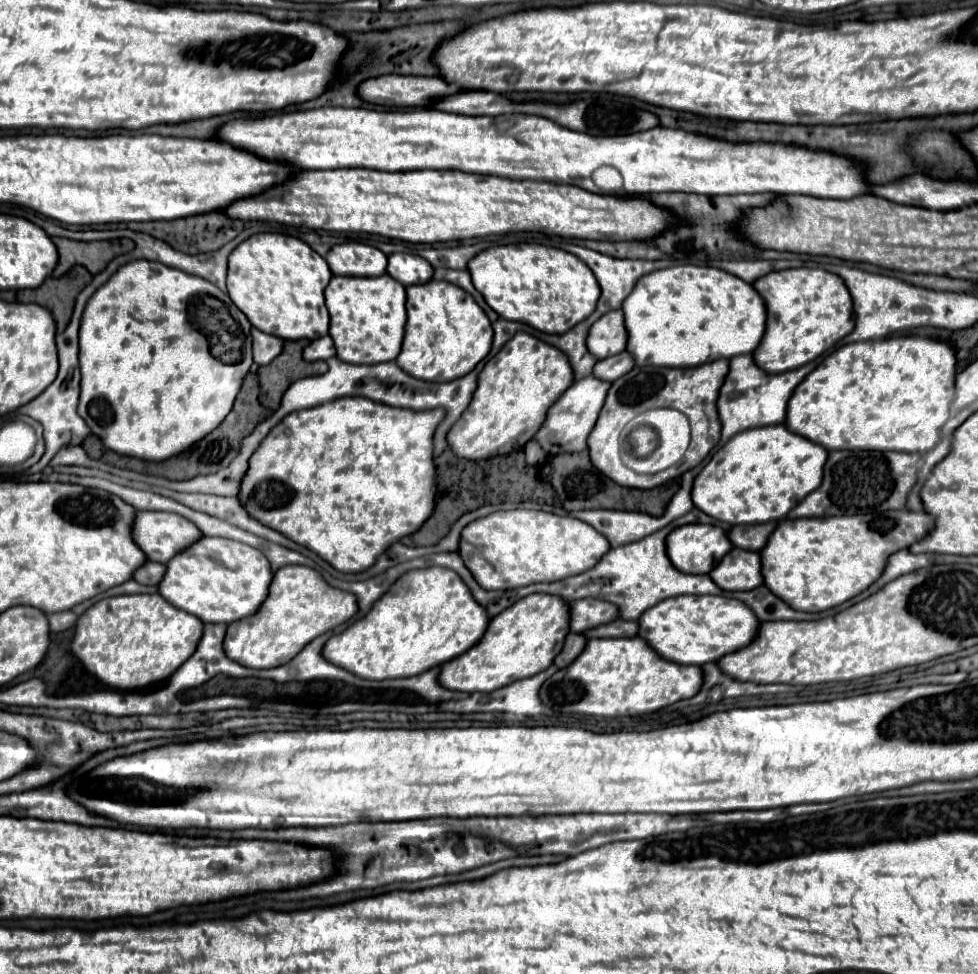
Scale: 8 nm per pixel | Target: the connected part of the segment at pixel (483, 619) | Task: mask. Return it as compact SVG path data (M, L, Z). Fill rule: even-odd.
M444 567L404 573L370 613L324 645L330 663L364 679L402 679L440 667L466 653L486 633L490 615L472 597L458 573Z

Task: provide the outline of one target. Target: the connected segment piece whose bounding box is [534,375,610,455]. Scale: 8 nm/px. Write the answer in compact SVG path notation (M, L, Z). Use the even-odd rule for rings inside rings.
M594 375L584 377L574 381L574 385L556 401L556 405L548 411L548 417L540 431L536 433L536 441L542 445L542 449L548 455L560 455L560 453L574 453L574 451L584 451L586 449L586 439L590 431L596 425L598 413L604 405L606 393L610 389L608 381L600 381Z

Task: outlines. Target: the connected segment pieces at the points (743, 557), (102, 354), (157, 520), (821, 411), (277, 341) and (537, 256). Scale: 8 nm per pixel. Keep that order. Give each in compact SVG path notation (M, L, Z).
M734 547L716 569L710 573L712 581L724 591L750 591L764 583L760 553Z
M130 261L90 297L84 309L80 325L82 393L78 415L108 449L120 455L146 461L164 461L180 455L212 433L230 413L252 365L250 329L246 315L206 279L154 261Z
M138 511L132 533L148 561L160 563L168 563L172 555L182 553L202 539L202 531L192 521L162 511Z
M890 337L880 341L864 341L864 343L848 343L832 351L794 391L788 403L786 427L810 441L816 441L824 449L872 449L872 451L916 451L926 453L934 449L940 441L940 429L950 419L950 403L954 399L954 377L956 377L956 355L950 345L942 341L934 341L928 337Z
M252 329L252 353L254 353L254 363L258 365L268 365L280 351L282 351L284 339L262 333L258 329Z
M536 243L496 245L468 263L474 287L504 319L526 323L544 333L564 333L584 321L600 297L600 287L590 267L576 255Z

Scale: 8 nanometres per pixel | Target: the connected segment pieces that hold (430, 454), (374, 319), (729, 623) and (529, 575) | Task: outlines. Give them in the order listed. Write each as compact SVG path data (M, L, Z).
M340 397L340 399L328 401L324 405L318 405L314 409L290 413L288 417L284 417L282 423L276 425L276 429L272 429L268 433L262 447L258 447L258 451L252 455L248 475L244 477L244 483L242 483L240 501L244 501L244 507L248 509L248 513L254 519L262 521L264 525L284 533L292 541L296 541L296 543L308 547L310 551L318 553L334 569L338 569L342 573L366 571L368 567L372 567L376 563L376 559L392 543L396 543L398 539L418 531L424 525L424 521L428 521L428 517L432 515L434 505L436 505L436 493L438 493L436 467L434 467L434 431L440 425L442 419L444 419L444 409L430 409L430 411L398 409L398 407L390 407L390 405L380 405L380 403L370 401L366 397Z
M388 273L380 277L332 277L326 287L326 307L330 311L330 335L336 343L338 359L346 363L386 363L398 357L406 325L406 287Z
M684 595L660 601L640 619L640 637L654 647L658 655L682 665L704 665L738 651L756 639L760 619L738 599Z
M496 511L472 521L460 537L460 555L484 589L518 589L530 583L560 581L592 569L610 549L608 539L588 523L546 511Z

